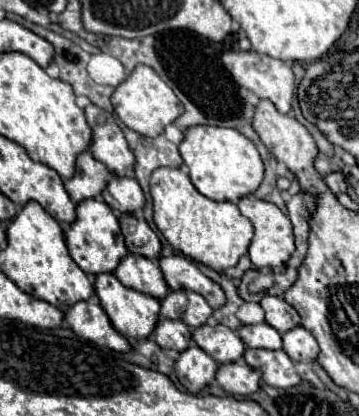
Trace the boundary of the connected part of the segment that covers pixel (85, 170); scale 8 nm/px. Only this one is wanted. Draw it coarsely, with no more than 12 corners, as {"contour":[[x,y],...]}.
{"contour":[[88,151],[76,159],[64,189],[78,203],[98,197],[110,171]]}

